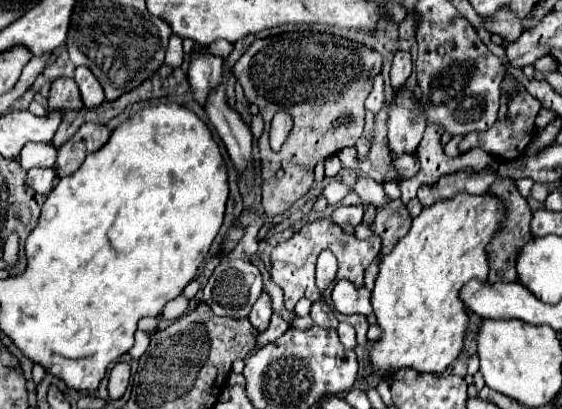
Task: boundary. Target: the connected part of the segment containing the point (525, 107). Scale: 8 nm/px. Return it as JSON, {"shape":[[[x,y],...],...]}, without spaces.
{"shape":[[[522,90],[518,96],[514,96],[514,98],[508,100],[508,114],[506,114],[506,120],[504,120],[504,122],[496,122],[490,130],[484,130],[484,132],[466,134],[466,136],[462,138],[462,142],[458,144],[458,150],[460,150],[460,152],[468,152],[470,148],[480,146],[480,148],[484,148],[488,154],[498,156],[500,160],[516,160],[518,156],[524,154],[524,148],[526,148],[528,142],[532,140],[532,124],[534,124],[536,114],[538,114],[540,108],[542,108],[540,100],[534,98],[534,96],[530,96],[526,90]]]}

